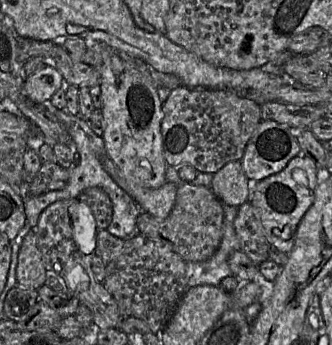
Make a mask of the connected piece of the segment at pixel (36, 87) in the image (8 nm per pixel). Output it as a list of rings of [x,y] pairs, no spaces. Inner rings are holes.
[[[45,65],[24,82],[27,98],[37,104],[44,104],[65,84],[60,71],[53,65]]]

